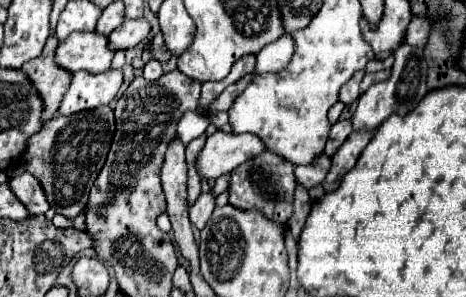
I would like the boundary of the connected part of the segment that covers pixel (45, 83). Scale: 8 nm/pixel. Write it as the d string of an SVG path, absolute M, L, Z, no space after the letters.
M50 36L42 54L26 62L26 66L22 66L22 72L30 78L30 82L34 82L34 88L38 90L38 94L42 94L42 102L46 102L46 120L56 116L62 96L70 86L70 78L72 78L70 72L56 66L54 62L56 46L58 46L58 38Z

